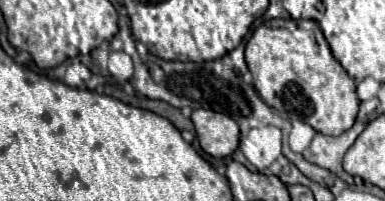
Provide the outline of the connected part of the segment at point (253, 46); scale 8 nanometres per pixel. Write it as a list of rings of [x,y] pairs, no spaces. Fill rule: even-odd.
[[[273,18],[263,22],[245,46],[245,62],[259,96],[283,118],[307,122],[317,132],[329,136],[339,136],[353,126],[359,110],[355,80],[333,58],[315,20]]]

